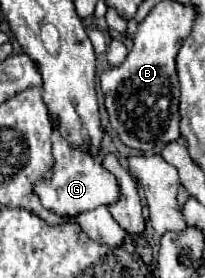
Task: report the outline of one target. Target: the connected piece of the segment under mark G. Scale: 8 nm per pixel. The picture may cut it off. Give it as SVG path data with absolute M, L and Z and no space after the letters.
M53 122L53 176L47 180L39 180L39 184L33 186L35 196L47 208L49 212L59 212L59 216L75 216L79 212L87 212L91 208L97 208L101 204L111 204L119 198L119 188L111 172L107 172L97 158L93 158L89 152L83 148L67 142L61 132L57 122Z

